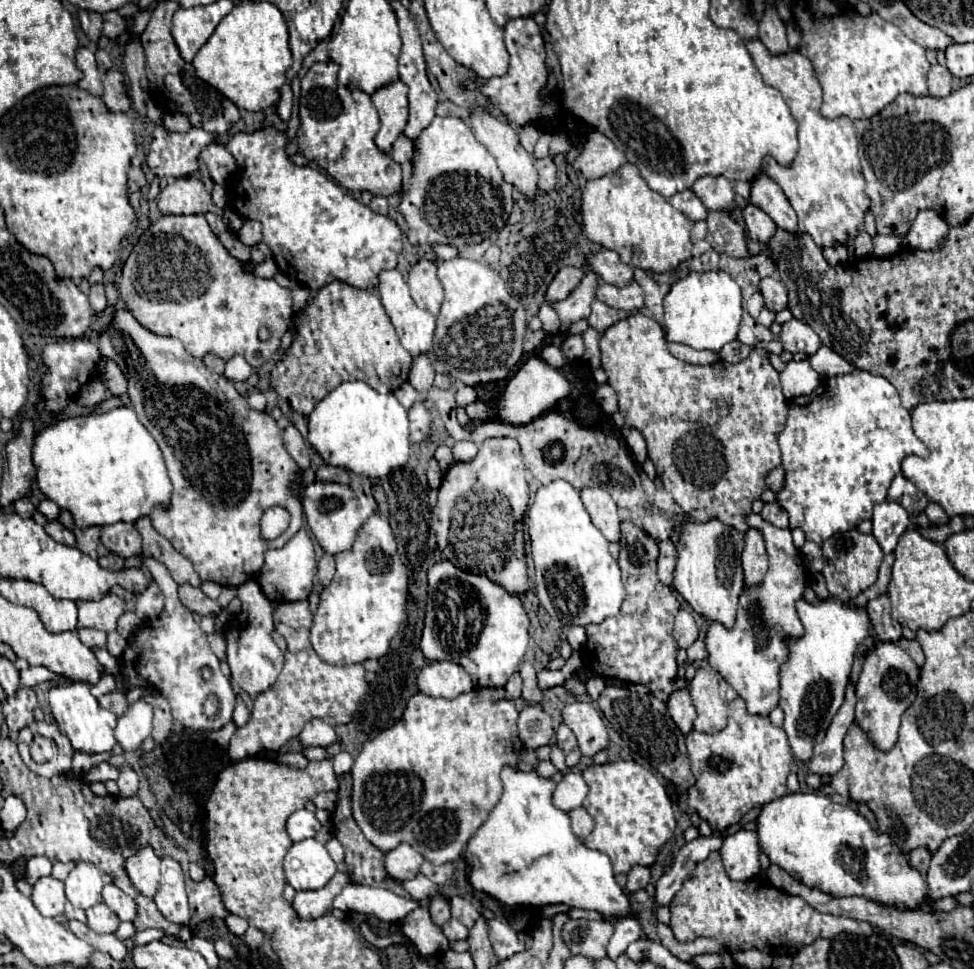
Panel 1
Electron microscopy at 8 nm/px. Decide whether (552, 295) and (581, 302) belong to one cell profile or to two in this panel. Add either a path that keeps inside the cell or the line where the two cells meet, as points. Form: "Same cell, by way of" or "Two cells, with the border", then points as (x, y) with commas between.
Two cells, with the border (551, 304), (568, 297), (569, 293), (579, 285), (581, 279), (586, 275), (586, 269)

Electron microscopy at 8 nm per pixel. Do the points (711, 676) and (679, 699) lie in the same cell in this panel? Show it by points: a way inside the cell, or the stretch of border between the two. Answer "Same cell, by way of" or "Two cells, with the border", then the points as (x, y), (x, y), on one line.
Two cells, with the border (687, 685), (692, 697), (693, 705), (696, 709), (696, 719), (693, 723), (693, 730)

